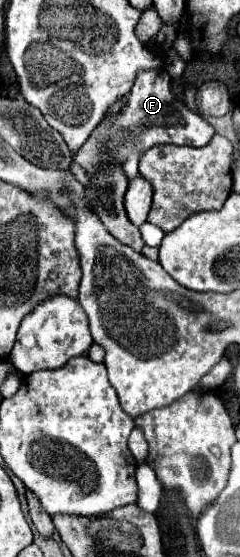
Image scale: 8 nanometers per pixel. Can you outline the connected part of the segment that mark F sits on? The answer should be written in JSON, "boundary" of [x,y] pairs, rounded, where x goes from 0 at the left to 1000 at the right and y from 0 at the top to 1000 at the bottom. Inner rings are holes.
{"boundary":[[[596,126],[571,133],[529,190],[488,212],[438,212],[413,230],[371,244],[371,255],[321,273],[304,294],[329,294],[354,309],[404,291],[438,291],[446,276],[471,276],[471,291],[521,291],[563,269],[621,269],[646,259],[754,259],[754,262],[854,262],[896,241],[896,230],[821,201],[796,201],[746,176],[713,169],[713,140],[688,126]]]}

